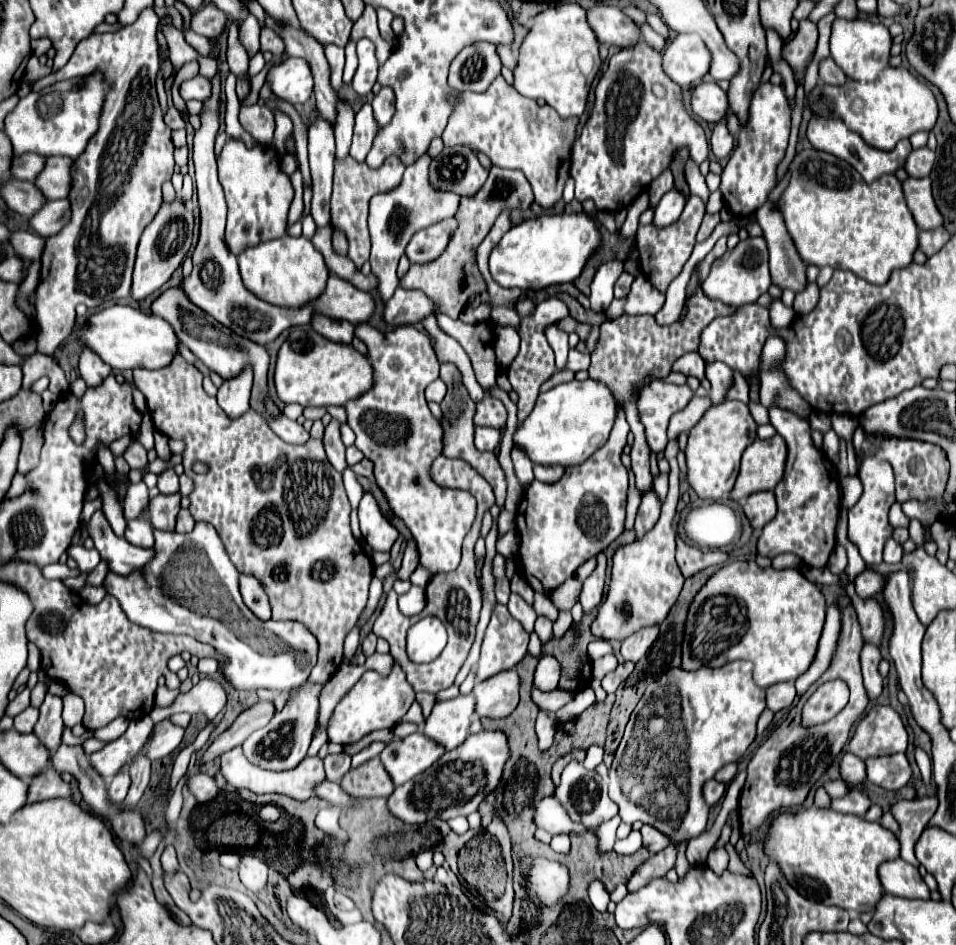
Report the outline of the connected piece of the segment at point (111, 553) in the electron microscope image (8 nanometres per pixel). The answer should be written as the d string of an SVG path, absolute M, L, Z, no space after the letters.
M97 511L87 523L87 533L93 539L101 559L109 561L109 569L117 575L129 575L133 571L141 571L155 557L155 549L141 549L131 545L129 541L117 537L103 511Z

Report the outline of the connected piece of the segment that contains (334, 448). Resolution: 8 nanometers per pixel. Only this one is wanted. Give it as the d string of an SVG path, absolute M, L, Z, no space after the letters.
M333 419L333 421L329 423L329 427L325 429L323 443L325 443L325 453L327 453L329 461L331 461L331 465L333 465L339 473L343 473L349 465L347 465L347 461L345 461L345 445L343 445L341 435L339 435L339 421L337 421L337 419Z

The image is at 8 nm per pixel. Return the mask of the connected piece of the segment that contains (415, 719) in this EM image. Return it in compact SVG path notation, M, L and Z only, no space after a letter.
M413 703L411 705L411 709L407 711L407 715L403 717L403 721L409 721L409 723L415 723L415 725L419 725L419 729L425 725L425 717L423 717L423 713L421 713L421 707L417 705L417 703Z

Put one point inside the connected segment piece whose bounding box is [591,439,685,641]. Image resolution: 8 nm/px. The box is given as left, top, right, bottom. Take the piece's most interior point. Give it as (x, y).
(645, 580)

